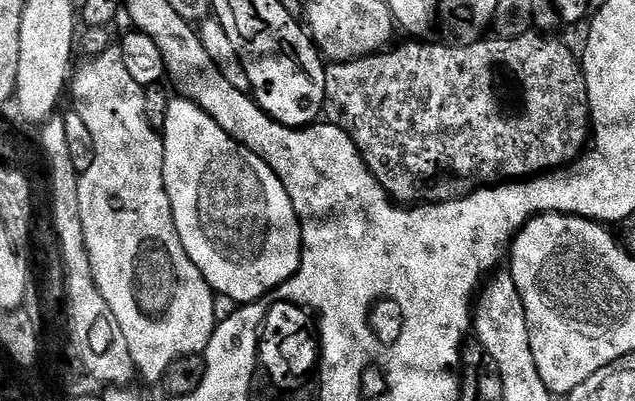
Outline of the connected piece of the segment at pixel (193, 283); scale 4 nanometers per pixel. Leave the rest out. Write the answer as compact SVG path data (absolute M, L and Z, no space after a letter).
M110 45L101 55L86 58L86 63L76 68L71 79L71 95L73 91L72 110L83 117L87 129L91 132L91 138L95 140L95 161L91 161L91 169L80 172L79 175L79 213L83 221L83 237L87 237L87 253L91 257L91 269L95 277L95 285L99 285L99 293L111 305L111 313L119 321L119 329L123 329L123 337L127 337L127 349L131 349L131 361L133 362L136 374L141 375L149 383L160 384L168 367L173 362L179 361L188 355L200 355L207 349L211 341L213 331L217 328L219 314L217 315L217 303L215 292L207 285L207 281L195 269L191 257L187 257L187 249L183 249L183 241L179 241L179 233L175 229L175 217L171 213L171 201L167 197L167 189L163 181L163 157L165 156L165 141L155 128L149 124L149 115L145 112L146 88L139 85L139 81L131 78L123 65L120 46Z

